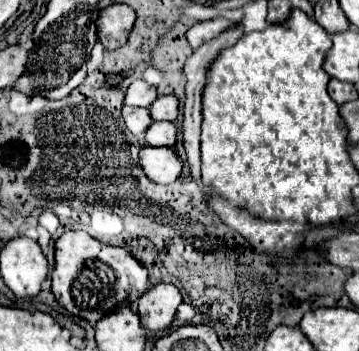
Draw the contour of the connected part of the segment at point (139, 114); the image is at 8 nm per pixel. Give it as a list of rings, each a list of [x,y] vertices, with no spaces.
[[[124,105],[122,107],[122,119],[124,119],[126,127],[136,137],[142,137],[144,131],[148,129],[148,125],[152,123],[152,119],[148,117],[148,109],[144,109],[144,107],[128,107],[128,105]]]

